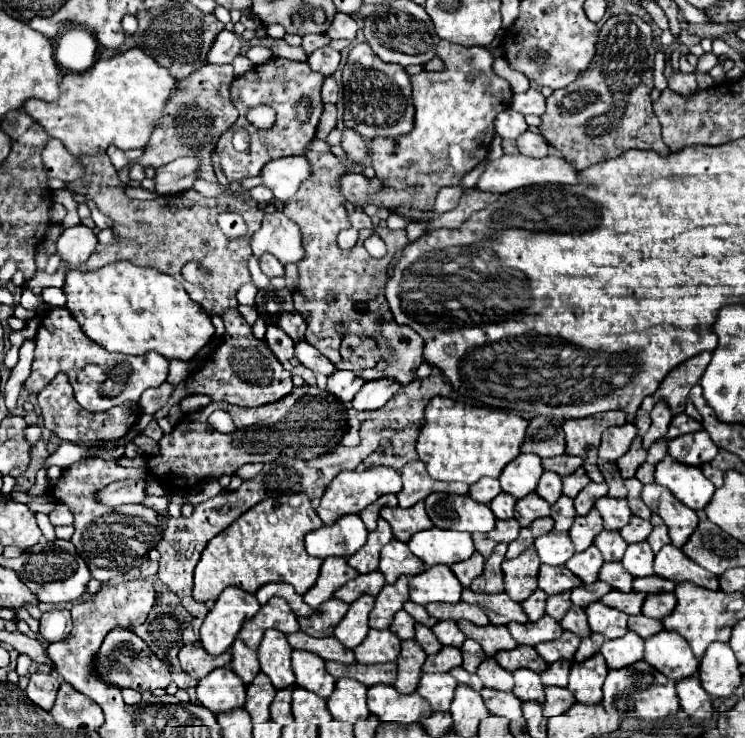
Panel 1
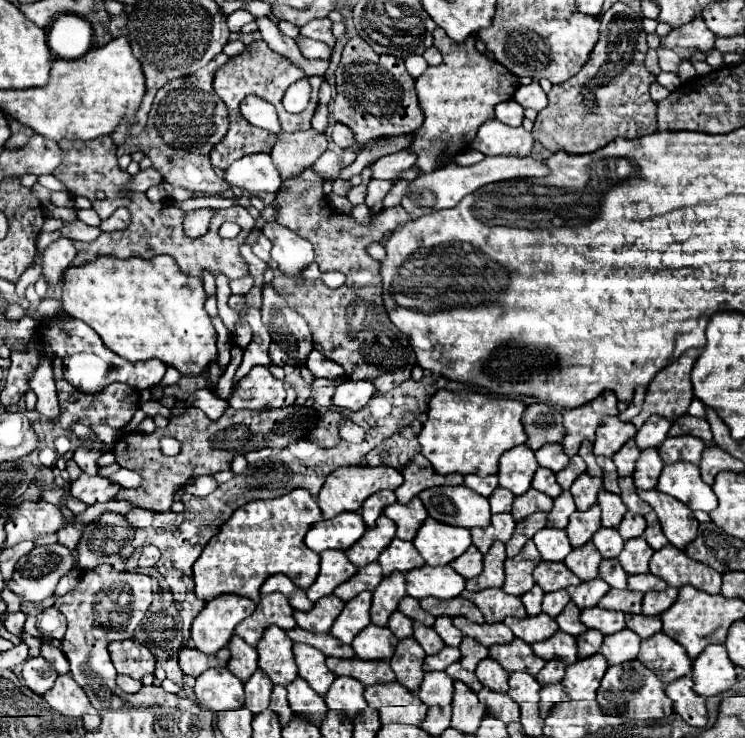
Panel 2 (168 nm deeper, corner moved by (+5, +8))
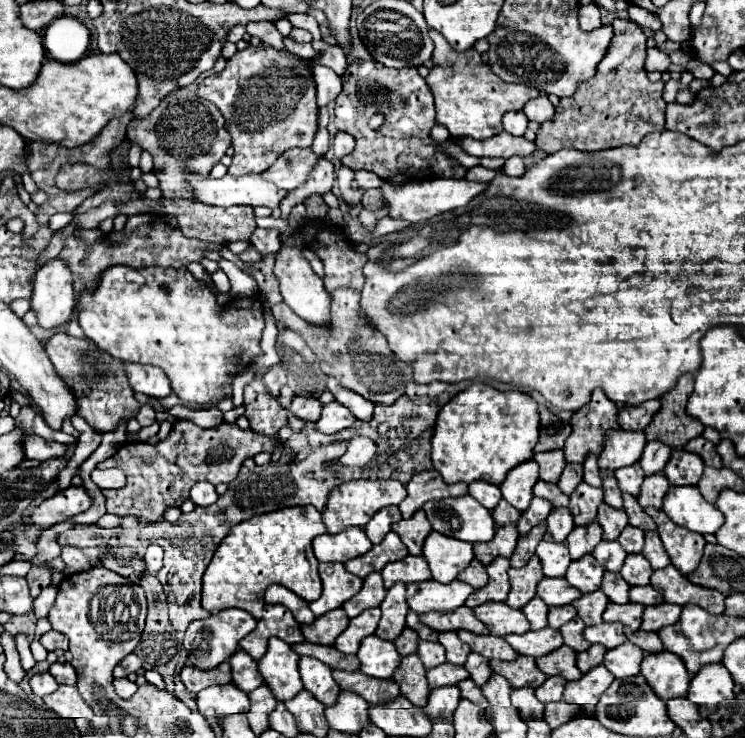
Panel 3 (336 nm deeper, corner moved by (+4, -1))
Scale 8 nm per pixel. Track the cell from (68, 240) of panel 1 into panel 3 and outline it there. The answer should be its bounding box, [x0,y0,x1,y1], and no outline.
[30,258,74,328]

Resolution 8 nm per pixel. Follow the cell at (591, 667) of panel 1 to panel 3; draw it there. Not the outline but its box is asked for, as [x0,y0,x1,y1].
[564,666,614,714]

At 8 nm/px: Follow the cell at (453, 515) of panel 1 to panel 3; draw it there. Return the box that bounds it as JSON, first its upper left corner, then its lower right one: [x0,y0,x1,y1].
[422,494,494,542]

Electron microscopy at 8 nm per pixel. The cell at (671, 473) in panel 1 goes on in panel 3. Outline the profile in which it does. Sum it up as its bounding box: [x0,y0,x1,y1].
[662,486,724,534]

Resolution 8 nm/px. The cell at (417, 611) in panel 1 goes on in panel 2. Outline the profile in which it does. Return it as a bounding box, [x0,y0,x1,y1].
[399,597,429,625]

